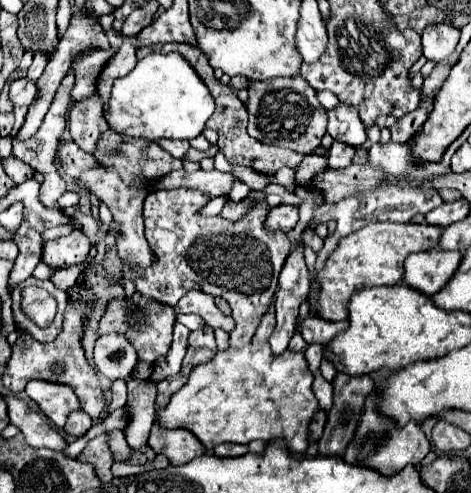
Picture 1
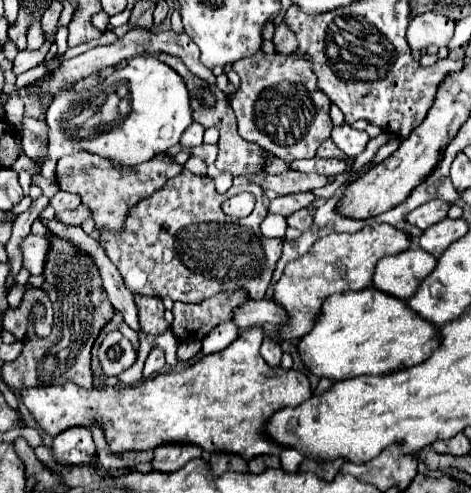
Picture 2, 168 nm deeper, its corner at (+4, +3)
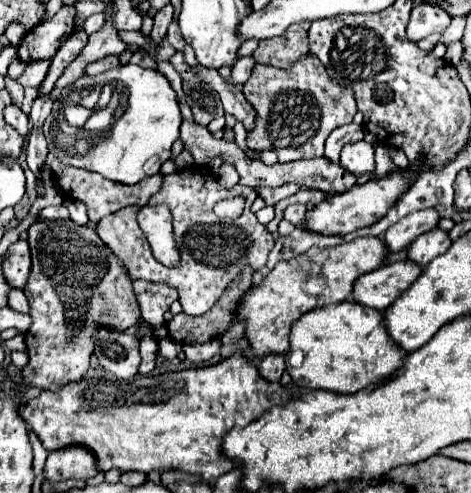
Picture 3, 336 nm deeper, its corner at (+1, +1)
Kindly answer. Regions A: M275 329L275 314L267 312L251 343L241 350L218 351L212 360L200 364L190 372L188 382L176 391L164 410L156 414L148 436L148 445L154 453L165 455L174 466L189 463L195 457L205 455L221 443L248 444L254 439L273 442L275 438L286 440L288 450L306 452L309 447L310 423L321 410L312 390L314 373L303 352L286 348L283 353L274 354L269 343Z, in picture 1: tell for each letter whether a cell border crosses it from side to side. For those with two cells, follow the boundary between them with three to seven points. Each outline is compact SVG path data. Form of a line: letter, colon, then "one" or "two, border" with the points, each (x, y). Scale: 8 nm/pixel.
A: two, border (156, 418), (161, 426), (187, 428), (207, 450)

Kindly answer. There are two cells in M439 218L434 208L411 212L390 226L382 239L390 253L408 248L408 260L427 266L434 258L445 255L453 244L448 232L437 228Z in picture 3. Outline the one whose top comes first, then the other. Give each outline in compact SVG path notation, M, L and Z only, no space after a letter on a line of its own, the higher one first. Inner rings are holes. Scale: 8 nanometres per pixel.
M434 208L411 212L390 226L382 239L390 253L397 253L408 248L424 232L437 228L439 218L439 212Z
M433 228L429 232L424 232L418 236L410 246L408 246L407 259L427 266L431 260L445 255L445 252L452 246L453 240L445 230Z

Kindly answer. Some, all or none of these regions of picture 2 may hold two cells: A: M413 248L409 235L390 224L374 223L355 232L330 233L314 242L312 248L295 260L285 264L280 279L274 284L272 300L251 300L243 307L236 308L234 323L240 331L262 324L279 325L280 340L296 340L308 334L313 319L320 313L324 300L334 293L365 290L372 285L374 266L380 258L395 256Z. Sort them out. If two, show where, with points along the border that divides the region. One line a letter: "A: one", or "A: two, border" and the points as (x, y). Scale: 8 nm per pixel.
A: two, border (271, 300), (284, 312), (285, 319), (280, 325)

